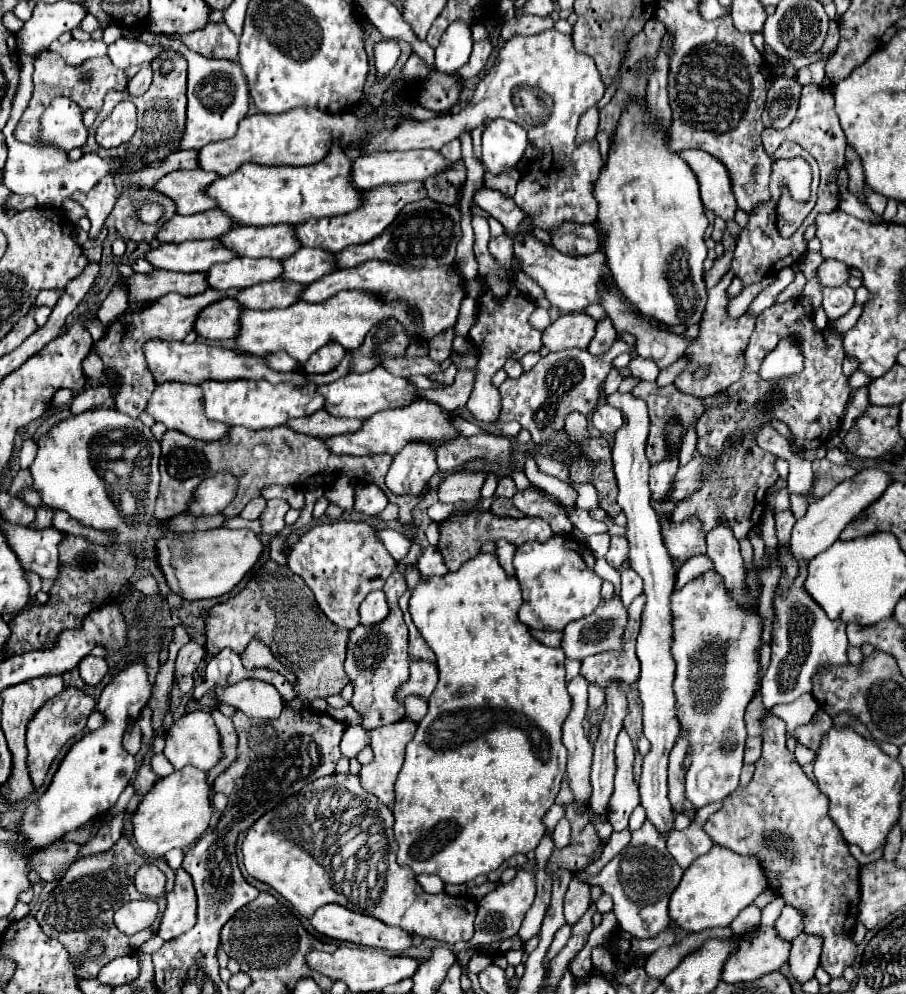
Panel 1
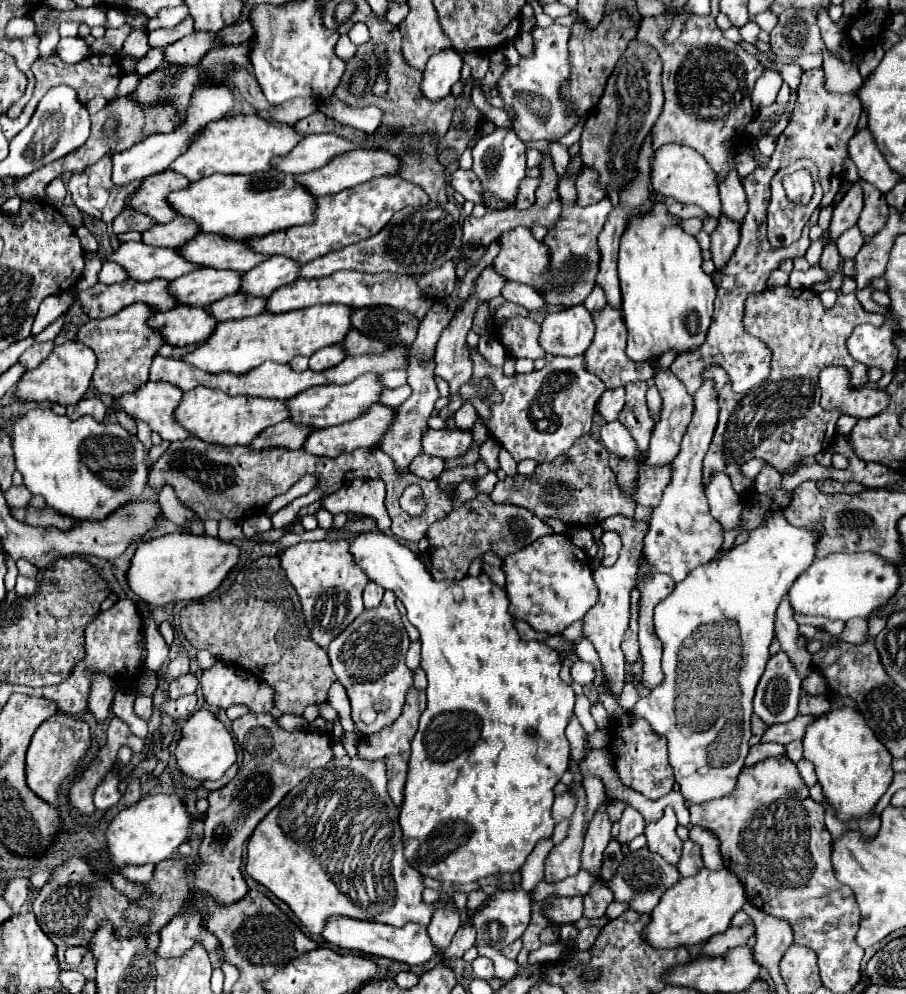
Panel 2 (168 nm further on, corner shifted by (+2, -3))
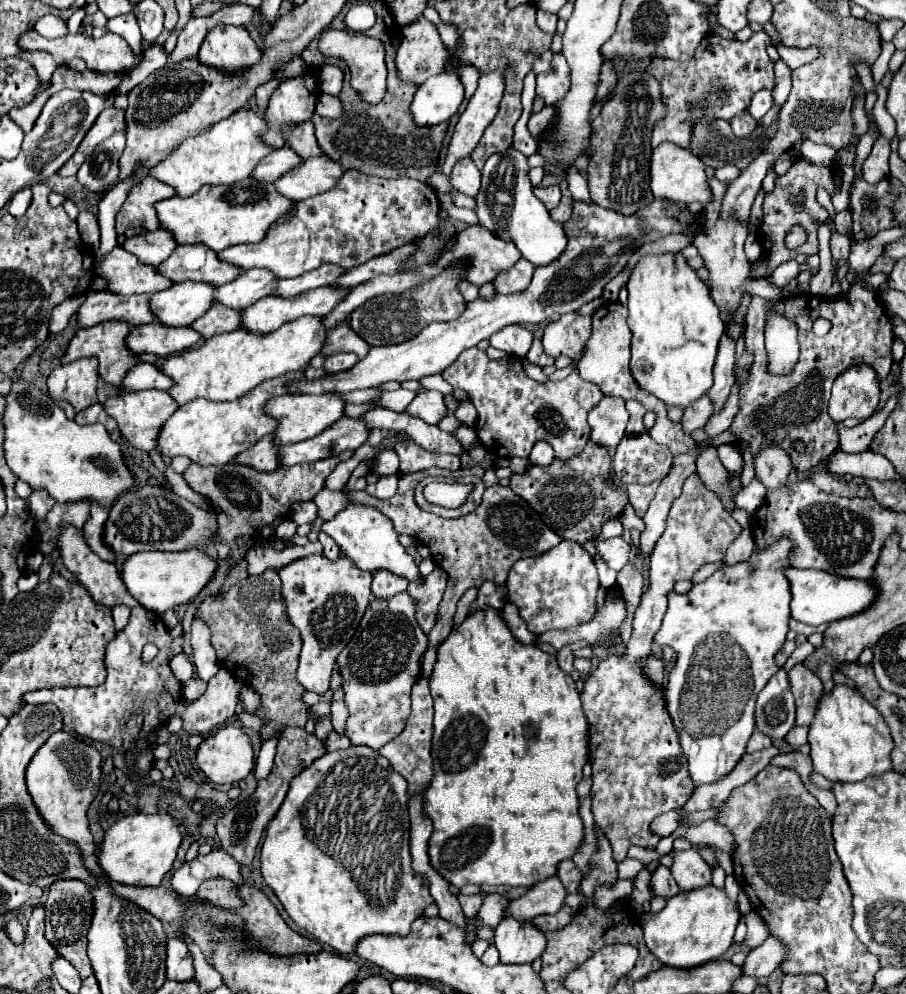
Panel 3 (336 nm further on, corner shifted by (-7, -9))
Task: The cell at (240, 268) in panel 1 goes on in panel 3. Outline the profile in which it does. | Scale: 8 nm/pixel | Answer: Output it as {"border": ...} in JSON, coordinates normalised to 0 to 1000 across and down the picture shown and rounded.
{"border":[[[193,285],[184,293],[169,297],[167,311],[178,325],[211,327],[235,309],[237,291],[233,285]]]}

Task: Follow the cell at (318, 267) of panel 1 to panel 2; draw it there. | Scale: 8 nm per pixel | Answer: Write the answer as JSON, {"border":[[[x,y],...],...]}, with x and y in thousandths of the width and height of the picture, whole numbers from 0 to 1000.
{"border":[[[300,257],[267,277],[265,295],[278,299],[296,299],[307,289],[325,285],[329,281],[329,271],[331,265],[311,257]]]}

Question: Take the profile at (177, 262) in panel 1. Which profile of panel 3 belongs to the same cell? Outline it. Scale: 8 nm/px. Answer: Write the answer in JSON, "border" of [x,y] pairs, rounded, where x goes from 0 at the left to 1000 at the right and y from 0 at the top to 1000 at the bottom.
{"border":[[[127,248],[123,255],[118,255],[105,275],[120,281],[120,291],[131,293],[134,297],[175,295],[191,287],[191,283],[171,267],[156,265],[136,248]]]}

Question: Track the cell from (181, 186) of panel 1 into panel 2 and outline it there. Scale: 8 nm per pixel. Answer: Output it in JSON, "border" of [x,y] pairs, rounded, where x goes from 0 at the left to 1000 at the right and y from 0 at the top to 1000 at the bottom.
{"border":[[[188,170],[172,174],[168,178],[157,180],[155,188],[141,198],[139,210],[148,210],[168,218],[172,224],[185,224],[194,218],[192,210],[188,210],[183,196],[196,190],[205,190],[210,182]]]}

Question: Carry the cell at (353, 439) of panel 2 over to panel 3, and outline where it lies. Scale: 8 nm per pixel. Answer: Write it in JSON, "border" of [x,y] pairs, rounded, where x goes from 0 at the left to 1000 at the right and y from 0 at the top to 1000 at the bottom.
{"border":[[[379,420],[374,422],[374,426],[370,426],[370,430],[363,430],[363,434],[357,434],[357,438],[350,438],[348,442],[337,442],[310,450],[310,468],[345,466],[359,460],[374,458],[383,452],[392,454],[405,444],[405,440],[407,430],[401,426],[401,422]]]}

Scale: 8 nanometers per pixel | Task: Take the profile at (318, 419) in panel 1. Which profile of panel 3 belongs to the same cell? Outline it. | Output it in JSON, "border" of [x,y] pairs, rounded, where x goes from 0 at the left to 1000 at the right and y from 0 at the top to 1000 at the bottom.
{"border":[[[292,438],[277,452],[264,456],[259,464],[281,470],[284,474],[304,474],[308,470],[308,448],[299,438]]]}

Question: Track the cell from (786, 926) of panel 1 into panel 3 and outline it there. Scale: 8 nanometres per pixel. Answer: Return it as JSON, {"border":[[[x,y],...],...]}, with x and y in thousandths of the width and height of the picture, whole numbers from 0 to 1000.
{"border":[[[849,941],[842,951],[831,955],[820,969],[820,979],[829,983],[844,983],[851,981],[855,975],[860,975],[869,965],[869,951],[860,947],[860,943]]]}

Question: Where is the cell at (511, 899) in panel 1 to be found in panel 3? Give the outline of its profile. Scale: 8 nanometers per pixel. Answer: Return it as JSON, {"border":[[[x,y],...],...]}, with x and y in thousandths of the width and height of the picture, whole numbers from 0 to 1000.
{"border":[[[560,923],[546,933],[546,953],[551,955],[553,969],[588,969],[602,957],[602,943],[599,937],[595,937],[586,927]]]}

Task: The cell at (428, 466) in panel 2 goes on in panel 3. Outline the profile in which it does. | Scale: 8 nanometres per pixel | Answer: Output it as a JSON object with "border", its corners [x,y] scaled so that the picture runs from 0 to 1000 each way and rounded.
{"border":[[[456,444],[438,446],[438,458],[443,462],[443,476],[460,476],[469,474],[474,470],[487,470],[493,474],[504,474],[507,472],[507,460],[502,458],[480,458],[474,454],[467,454],[460,450]]]}

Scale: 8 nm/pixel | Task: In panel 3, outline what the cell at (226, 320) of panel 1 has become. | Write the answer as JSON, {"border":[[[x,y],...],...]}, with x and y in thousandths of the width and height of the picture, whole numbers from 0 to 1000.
{"border":[[[175,323],[153,327],[145,331],[140,339],[140,349],[149,355],[171,355],[175,359],[184,359],[191,355],[200,355],[224,341],[211,327],[204,329],[184,329]]]}

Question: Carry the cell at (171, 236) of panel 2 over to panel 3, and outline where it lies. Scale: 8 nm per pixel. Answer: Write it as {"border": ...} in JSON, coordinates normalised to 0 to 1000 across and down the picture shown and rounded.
{"border":[[[180,228],[173,232],[160,232],[136,244],[136,251],[151,257],[153,263],[167,267],[178,267],[193,253],[193,248],[193,236]]]}

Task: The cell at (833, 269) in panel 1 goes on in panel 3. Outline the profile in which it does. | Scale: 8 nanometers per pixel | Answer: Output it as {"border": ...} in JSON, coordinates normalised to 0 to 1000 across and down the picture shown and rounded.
{"border":[[[926,234],[917,236],[917,257],[919,257],[922,265],[935,263],[937,251],[939,251],[939,238],[937,236],[926,236]]]}

